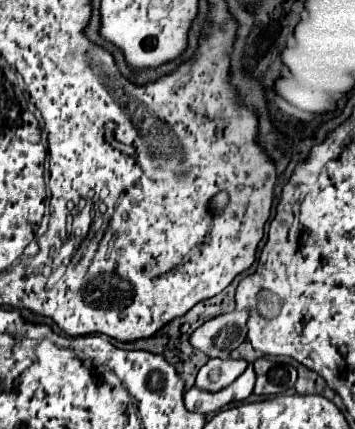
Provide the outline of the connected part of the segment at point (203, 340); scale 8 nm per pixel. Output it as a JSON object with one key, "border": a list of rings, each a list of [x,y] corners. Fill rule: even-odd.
{"border":[[[246,311],[218,315],[190,335],[190,345],[208,357],[226,359],[246,339]]]}

